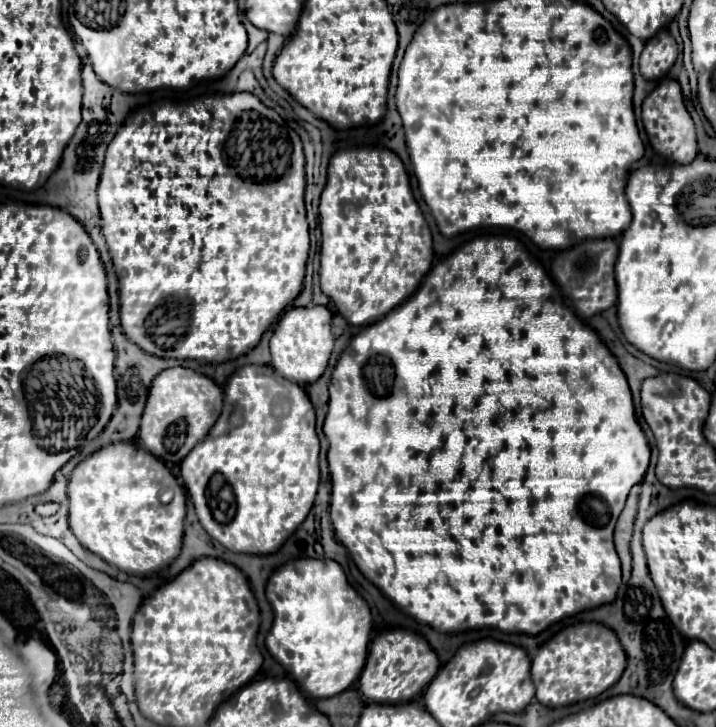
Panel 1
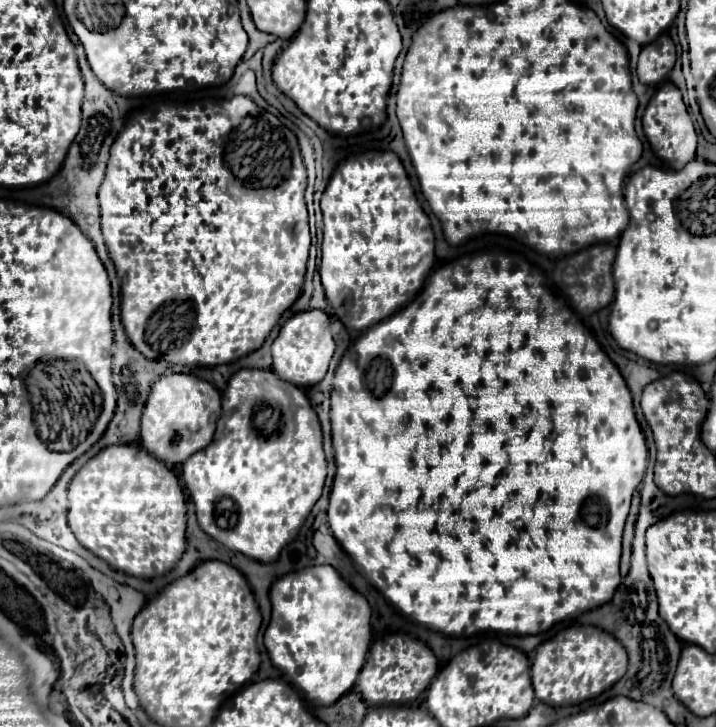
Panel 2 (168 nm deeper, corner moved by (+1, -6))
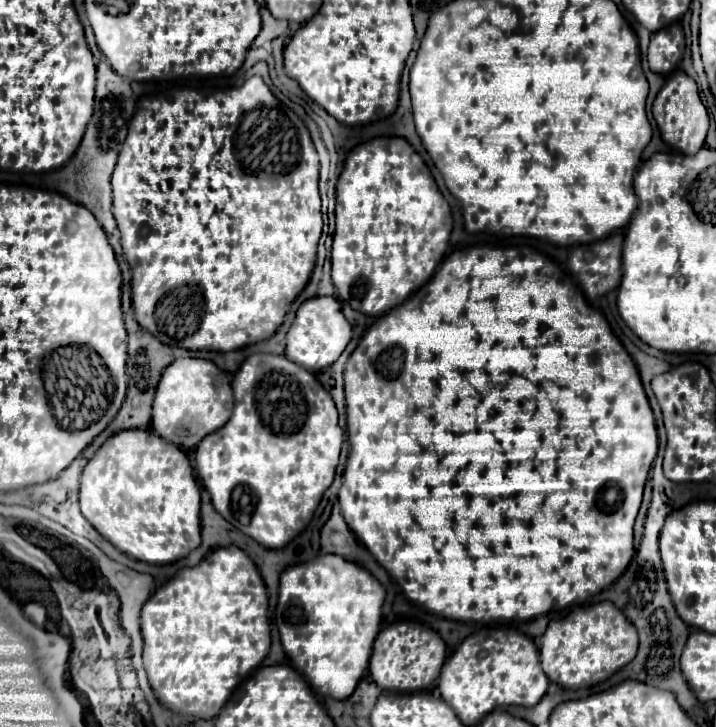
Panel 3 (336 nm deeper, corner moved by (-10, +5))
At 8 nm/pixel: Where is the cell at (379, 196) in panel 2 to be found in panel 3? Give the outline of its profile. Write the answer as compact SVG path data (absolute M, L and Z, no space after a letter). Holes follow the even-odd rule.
M374 138L356 146L336 184L336 232L332 244L332 282L342 302L366 314L380 316L422 288L440 264L452 230L452 212L440 194L428 166L404 138Z

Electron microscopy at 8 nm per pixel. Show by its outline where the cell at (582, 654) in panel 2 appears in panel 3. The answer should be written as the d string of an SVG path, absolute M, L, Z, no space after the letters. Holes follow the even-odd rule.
M600 602L588 608L578 606L566 618L548 624L546 634L540 640L540 664L544 674L562 688L594 686L632 662L636 650L636 628L612 602Z

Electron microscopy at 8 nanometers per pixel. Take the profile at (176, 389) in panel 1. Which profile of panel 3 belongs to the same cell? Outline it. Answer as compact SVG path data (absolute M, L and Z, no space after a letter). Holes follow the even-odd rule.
M178 358L162 374L152 412L152 428L164 440L180 446L194 448L204 436L222 428L234 408L230 376L214 362L202 358Z

